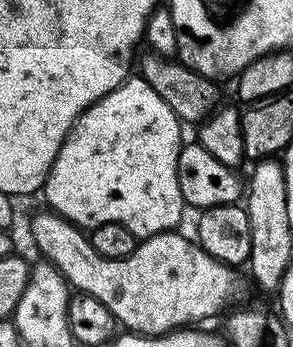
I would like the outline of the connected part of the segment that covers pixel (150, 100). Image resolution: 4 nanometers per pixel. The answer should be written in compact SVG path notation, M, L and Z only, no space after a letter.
M140 75L130 76L119 87L115 87L103 99L99 99L82 113L81 118L73 124L72 131L69 132L65 142L61 144L61 150L57 152L57 157L53 161L53 166L49 169L49 178L45 180L45 188L43 196L50 210L65 217L71 222L85 231L97 229L100 225L107 223L115 223L122 225L127 231L131 231L134 237L144 239L153 237L157 233L167 233L178 228L177 225L181 221L181 212L187 209L183 195L179 191L179 179L177 178L177 160L181 154L183 138L181 138L181 129L183 122L177 118L175 111L171 111L171 107L167 107L167 103L163 103L163 99L159 99L159 95L155 95L155 91L151 91L151 87Z

